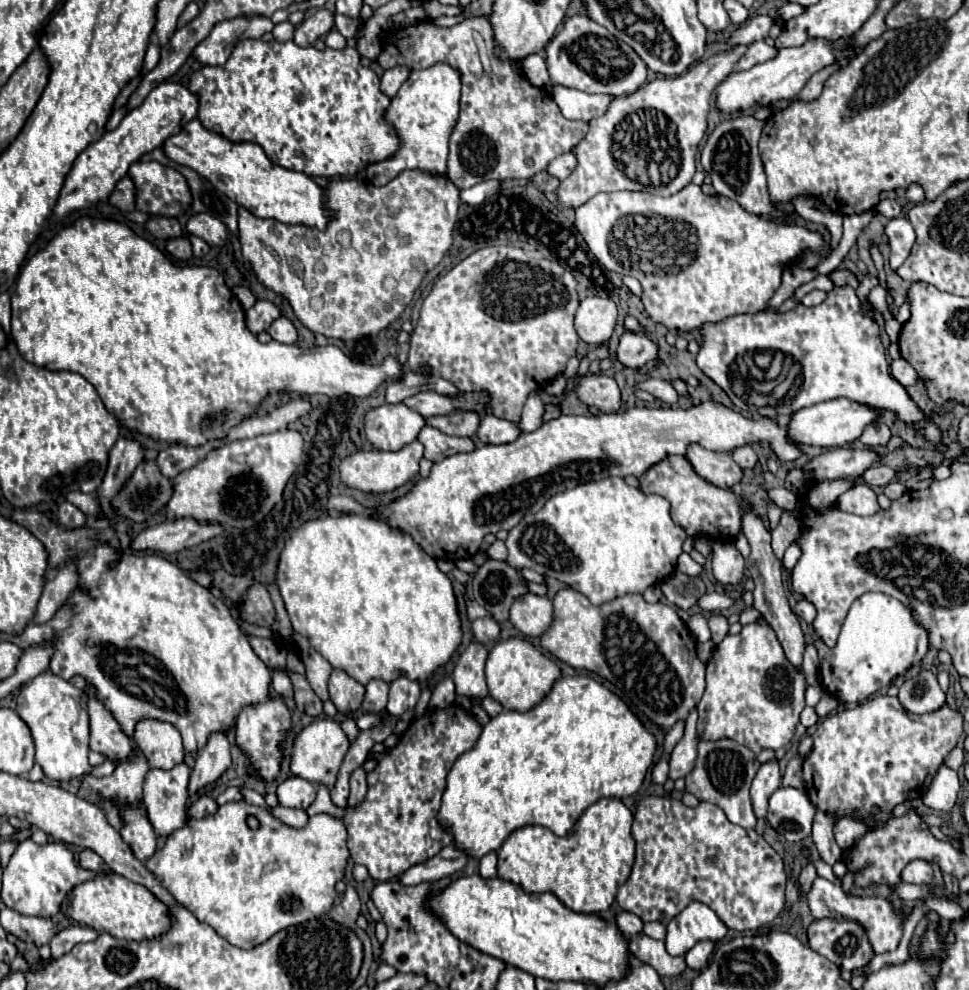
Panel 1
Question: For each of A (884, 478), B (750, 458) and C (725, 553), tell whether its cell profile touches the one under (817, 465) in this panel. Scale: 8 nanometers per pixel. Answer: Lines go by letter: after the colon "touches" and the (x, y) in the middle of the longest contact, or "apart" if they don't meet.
A: touches (866, 469)
B: apart
C: apart

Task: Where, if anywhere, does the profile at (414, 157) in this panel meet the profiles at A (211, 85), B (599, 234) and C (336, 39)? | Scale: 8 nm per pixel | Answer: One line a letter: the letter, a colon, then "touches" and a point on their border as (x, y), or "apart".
A: touches (395, 136)
B: apart
C: apart

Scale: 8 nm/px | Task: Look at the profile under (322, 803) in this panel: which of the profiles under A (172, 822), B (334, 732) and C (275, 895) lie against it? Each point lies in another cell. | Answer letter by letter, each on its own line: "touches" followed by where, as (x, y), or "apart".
A: apart
B: touches (324, 785)
C: touches (328, 815)

